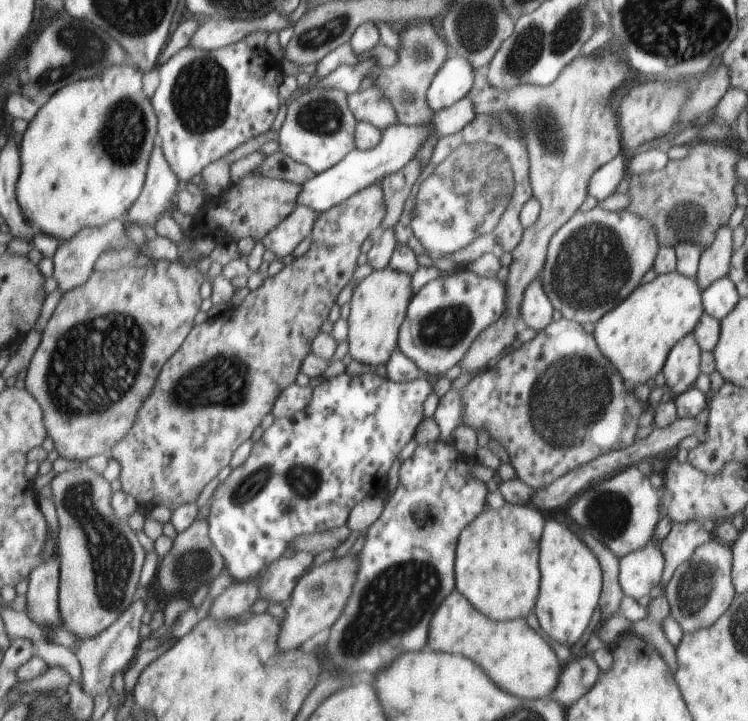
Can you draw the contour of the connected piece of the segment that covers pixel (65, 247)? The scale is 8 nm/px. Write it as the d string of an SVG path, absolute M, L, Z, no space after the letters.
M121 219L120 221L112 221L102 228L88 227L79 232L78 236L72 237L72 240L61 242L56 256L52 259L54 262L53 278L57 281L57 290L60 289L63 293L67 293L86 284L95 272L95 262L99 260L99 256L105 250L136 247L135 242L125 236L123 224L124 220Z

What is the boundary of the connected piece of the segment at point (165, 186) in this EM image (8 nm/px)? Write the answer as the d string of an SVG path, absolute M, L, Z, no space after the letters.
M156 144L153 152L146 179L146 184L142 196L135 202L134 207L130 209L126 222L129 224L136 224L140 227L155 226L166 216L173 214L173 201L178 208L179 184L181 184L180 177L171 169L165 154L159 144Z

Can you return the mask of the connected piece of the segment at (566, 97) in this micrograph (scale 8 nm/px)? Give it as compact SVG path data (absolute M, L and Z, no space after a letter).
M609 54L609 60L607 60L607 56L583 56L576 59L563 72L563 75L559 76L558 80L546 87L539 87L537 84L523 84L505 91L497 91L489 86L483 71L474 69L473 78L473 86L466 96L471 98L471 104L476 113L497 114L502 111L510 111L515 113L522 122L524 140L521 142L525 144L529 158L528 180L532 198L539 202L540 212L535 223L523 230L519 243L511 252L512 262L509 265L509 273L505 281L507 284L506 315L498 322L491 324L474 340L458 364L461 373L482 371L502 354L505 347L511 345L520 325L523 294L527 286L539 278L539 274L542 273L547 259L547 248L550 248L550 241L555 236L555 232L563 224L566 224L571 216L580 212L579 208L583 208L583 204L587 204L589 178L618 153L625 154L624 149L620 146L622 144L622 128L620 127L618 107L628 88L627 84L631 84L631 66L627 60L621 60L617 54Z

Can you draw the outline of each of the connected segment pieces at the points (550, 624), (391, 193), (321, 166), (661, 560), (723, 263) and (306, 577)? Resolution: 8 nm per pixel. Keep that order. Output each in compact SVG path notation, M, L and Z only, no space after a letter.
M547 520L538 548L538 566L541 570L541 585L533 614L544 636L567 647L581 638L595 612L601 570L593 554L583 545L577 534L571 534L561 522Z
M413 158L400 170L385 176L378 184L382 188L382 196L386 206L386 214L379 230L395 227L399 220L405 200L411 192L415 180L421 172L420 163Z
M313 88L289 103L279 128L279 151L294 162L307 166L314 174L327 171L355 150L357 118L349 109L349 98L339 90Z
M651 540L646 547L639 551L631 552L630 555L618 560L618 582L622 588L623 595L637 601L642 596L652 595L655 586L662 578L663 568L665 567L665 557L659 549L659 541Z
M727 225L721 226L715 232L715 239L708 248L703 248L700 258L698 259L698 268L696 271L696 281L698 288L706 290L714 281L727 276L732 256L732 230Z
M347 552L341 558L333 558L317 568L309 569L297 580L291 592L289 604L285 608L285 616L281 621L281 632L277 639L280 652L299 649L299 646L309 640L313 634L327 630L331 624L335 623L335 620L338 620L351 596L357 572L357 556Z

